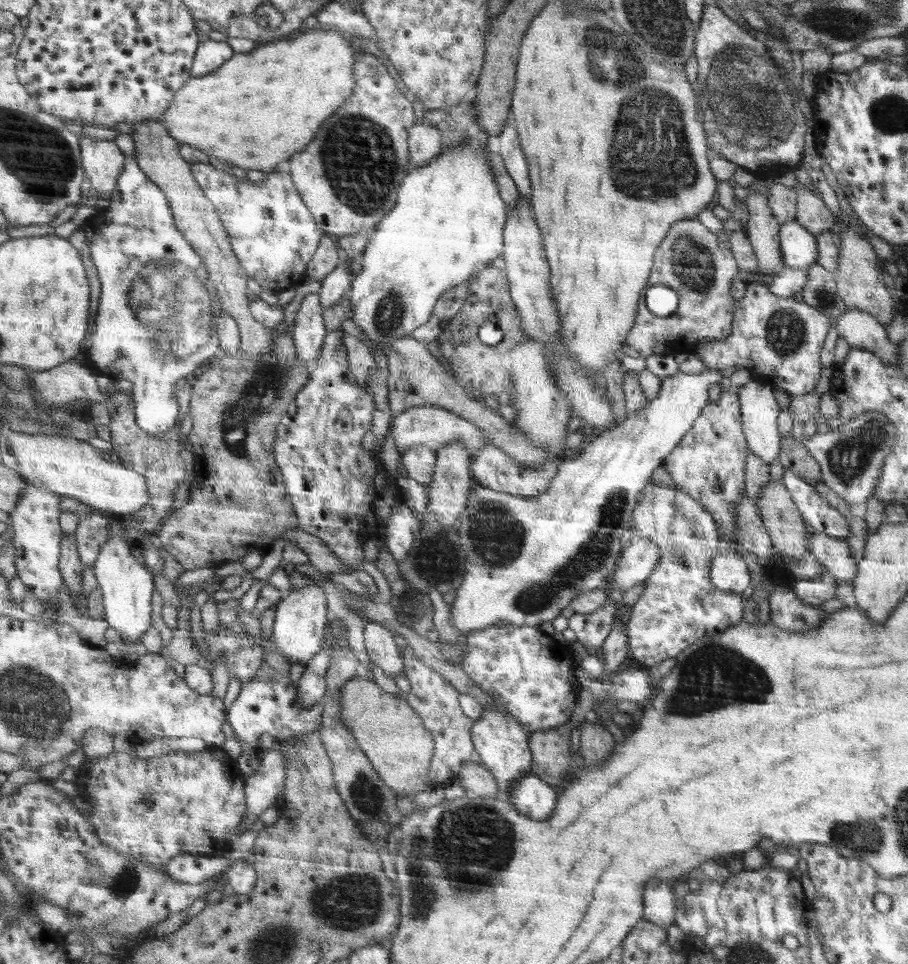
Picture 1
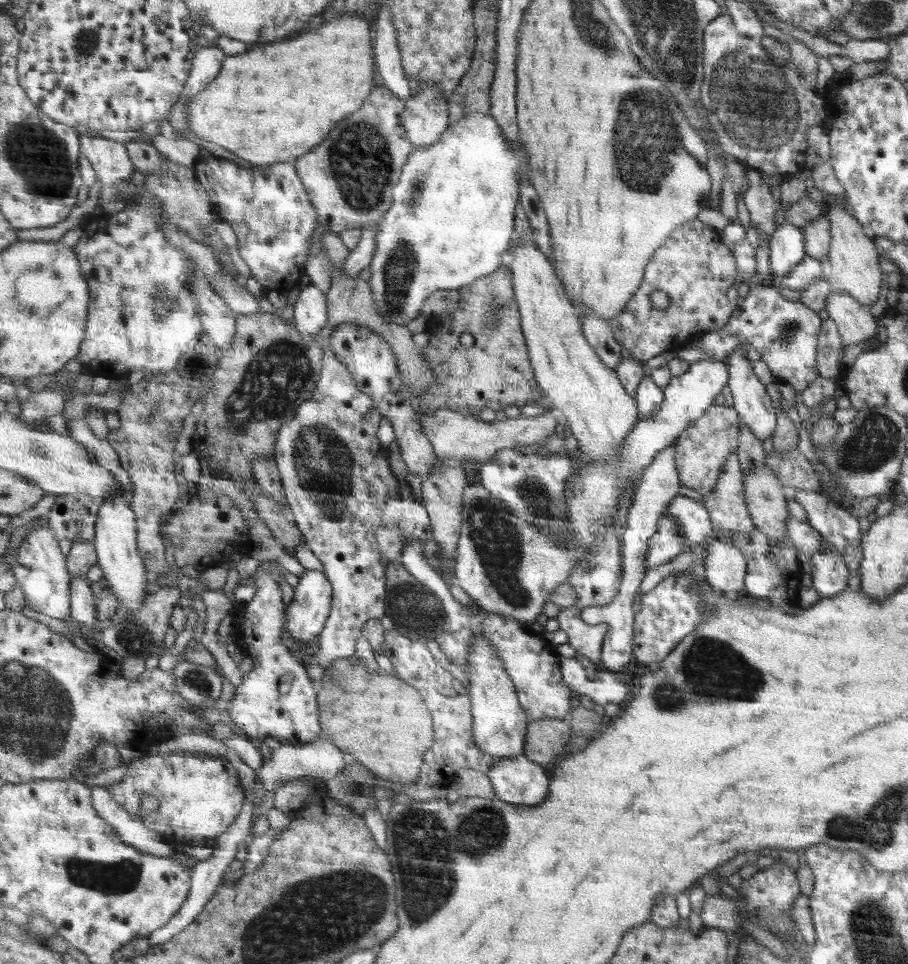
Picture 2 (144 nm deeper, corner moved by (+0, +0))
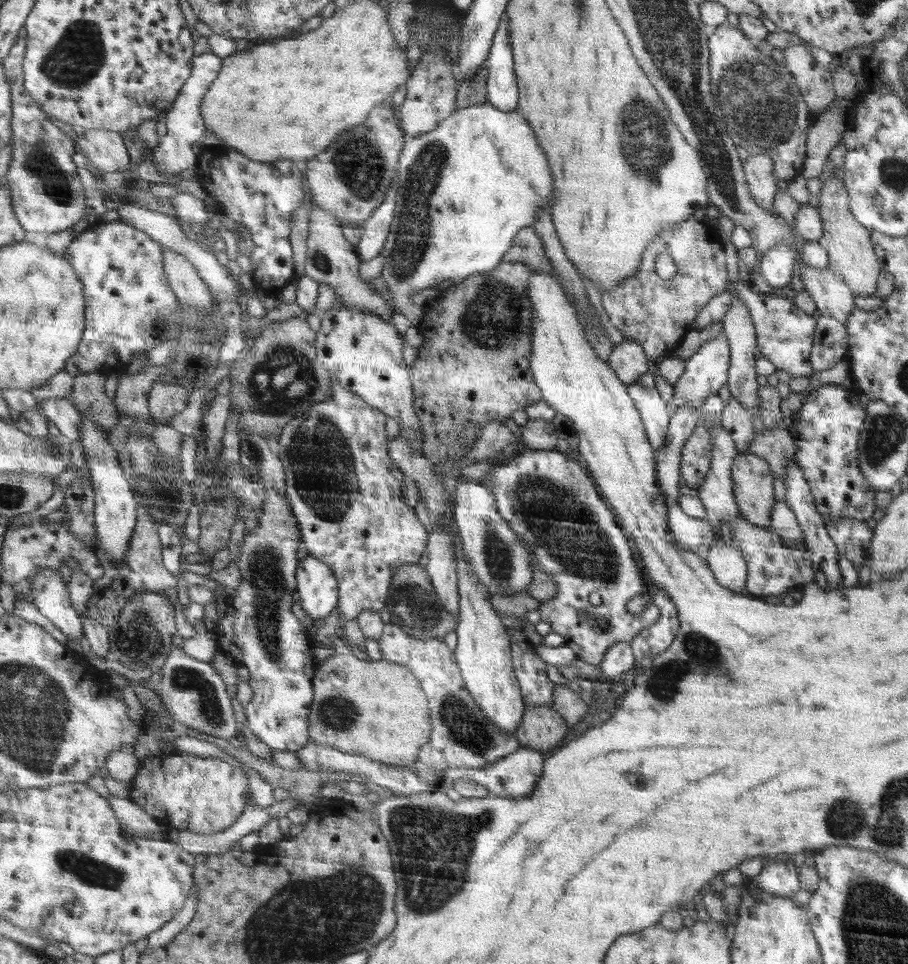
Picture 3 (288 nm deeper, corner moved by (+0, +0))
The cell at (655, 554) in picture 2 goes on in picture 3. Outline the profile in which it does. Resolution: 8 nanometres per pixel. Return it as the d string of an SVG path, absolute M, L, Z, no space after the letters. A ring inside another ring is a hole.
M679 504L667 506L667 532L675 546L687 550L687 552L699 552L699 556L705 560L707 550L713 544L713 528L709 522L695 520L679 510Z

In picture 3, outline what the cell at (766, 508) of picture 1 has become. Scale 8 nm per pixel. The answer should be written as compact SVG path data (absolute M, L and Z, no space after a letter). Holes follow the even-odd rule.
M739 454L733 460L731 478L735 484L735 502L743 520L771 530L771 516L775 508L773 478L767 462L755 454Z

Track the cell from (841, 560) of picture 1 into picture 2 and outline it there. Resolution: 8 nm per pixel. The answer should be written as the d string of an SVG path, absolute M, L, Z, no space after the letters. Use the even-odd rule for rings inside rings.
M795 518L787 522L787 542L791 542L797 552L805 552L809 556L825 554L831 550L831 544L815 528Z

